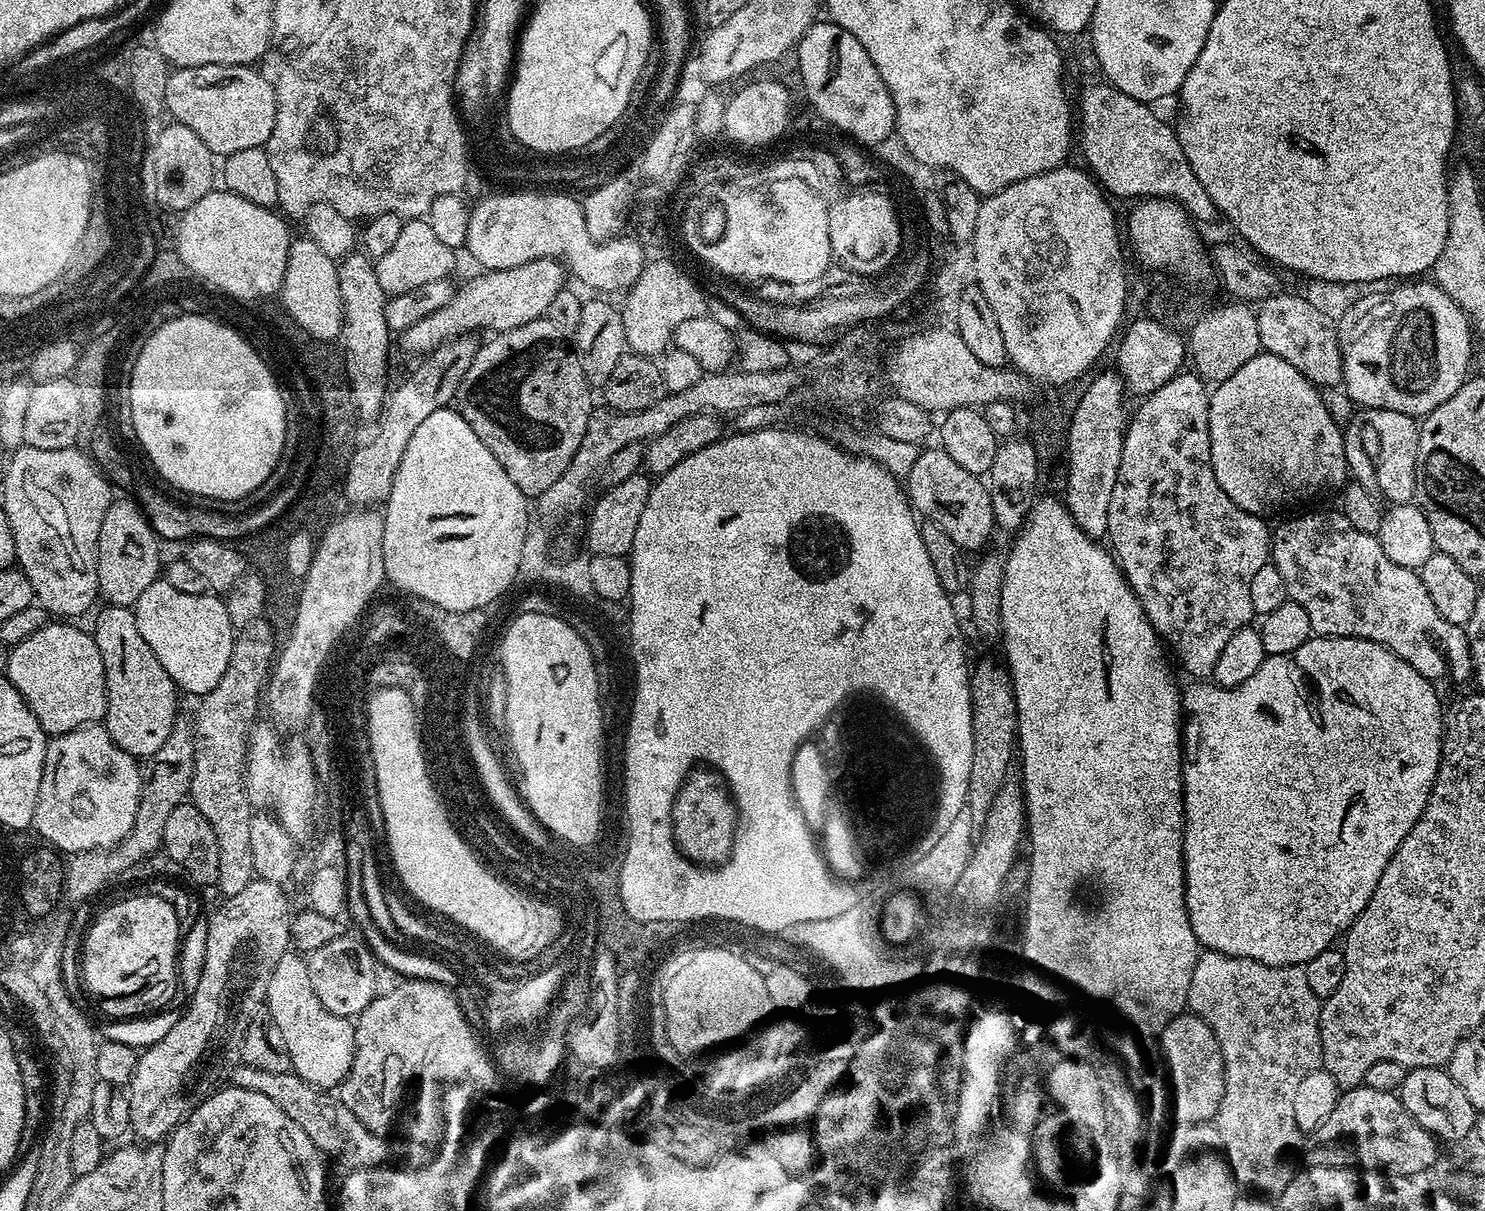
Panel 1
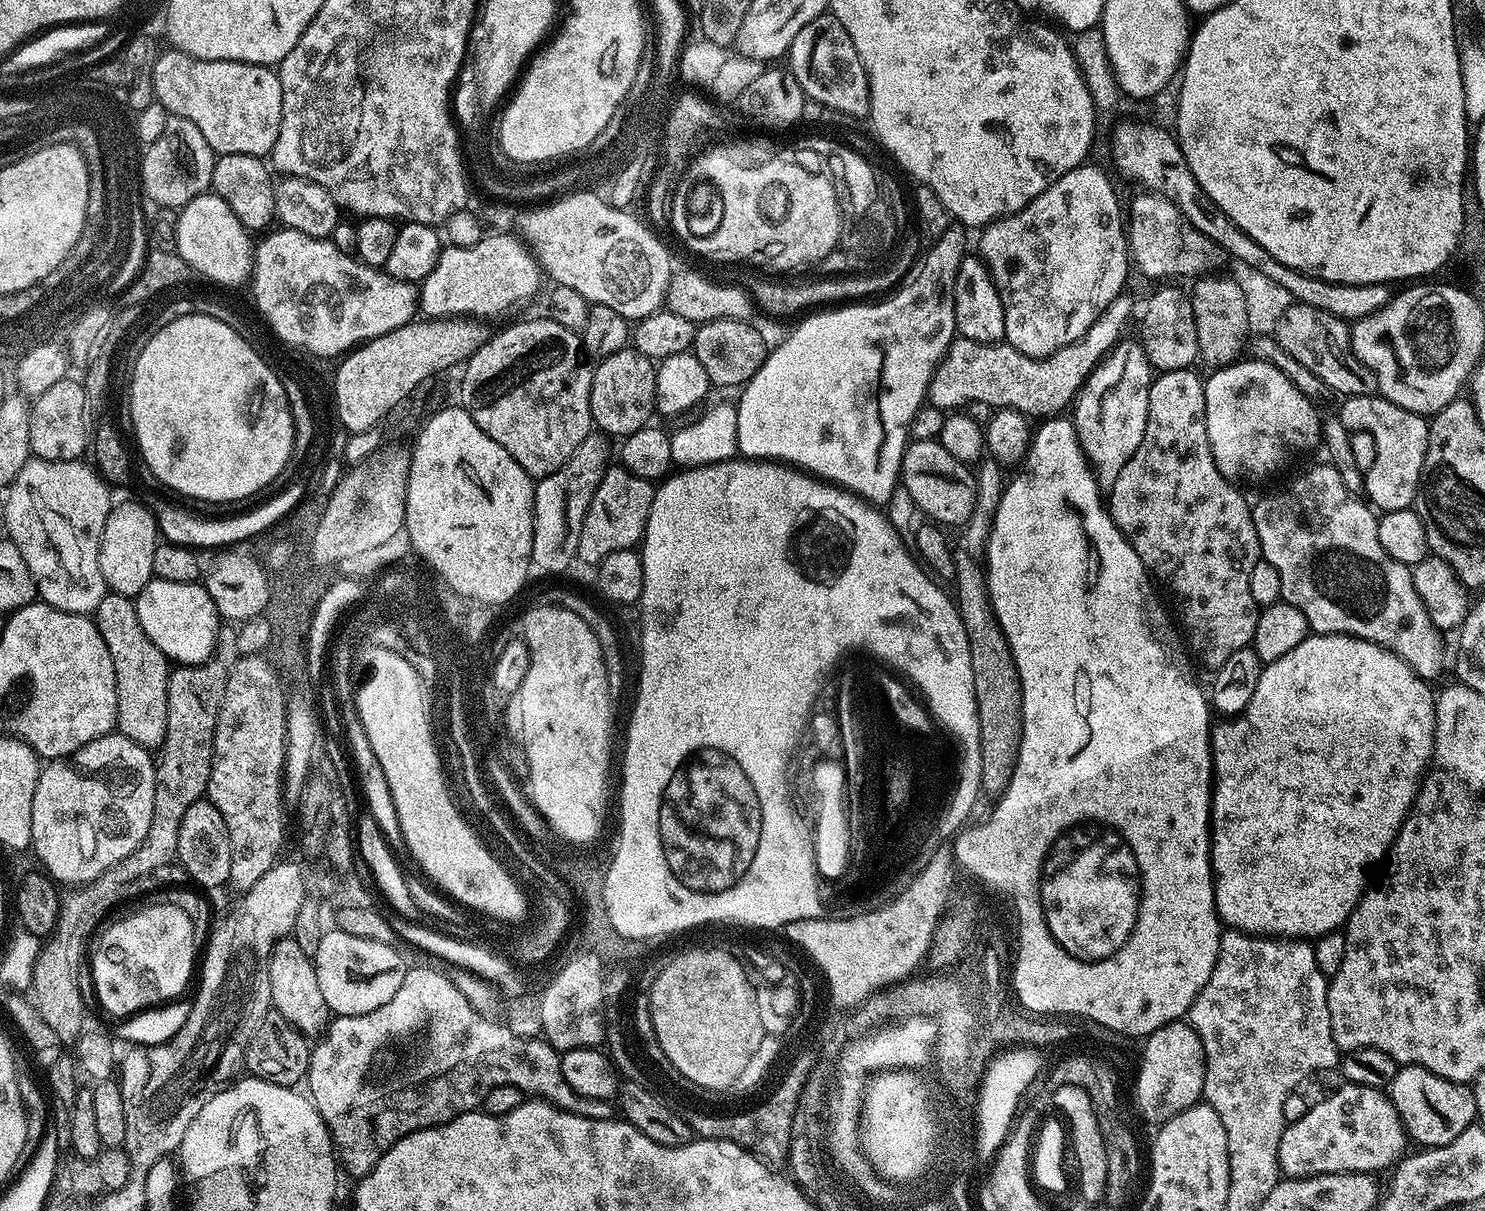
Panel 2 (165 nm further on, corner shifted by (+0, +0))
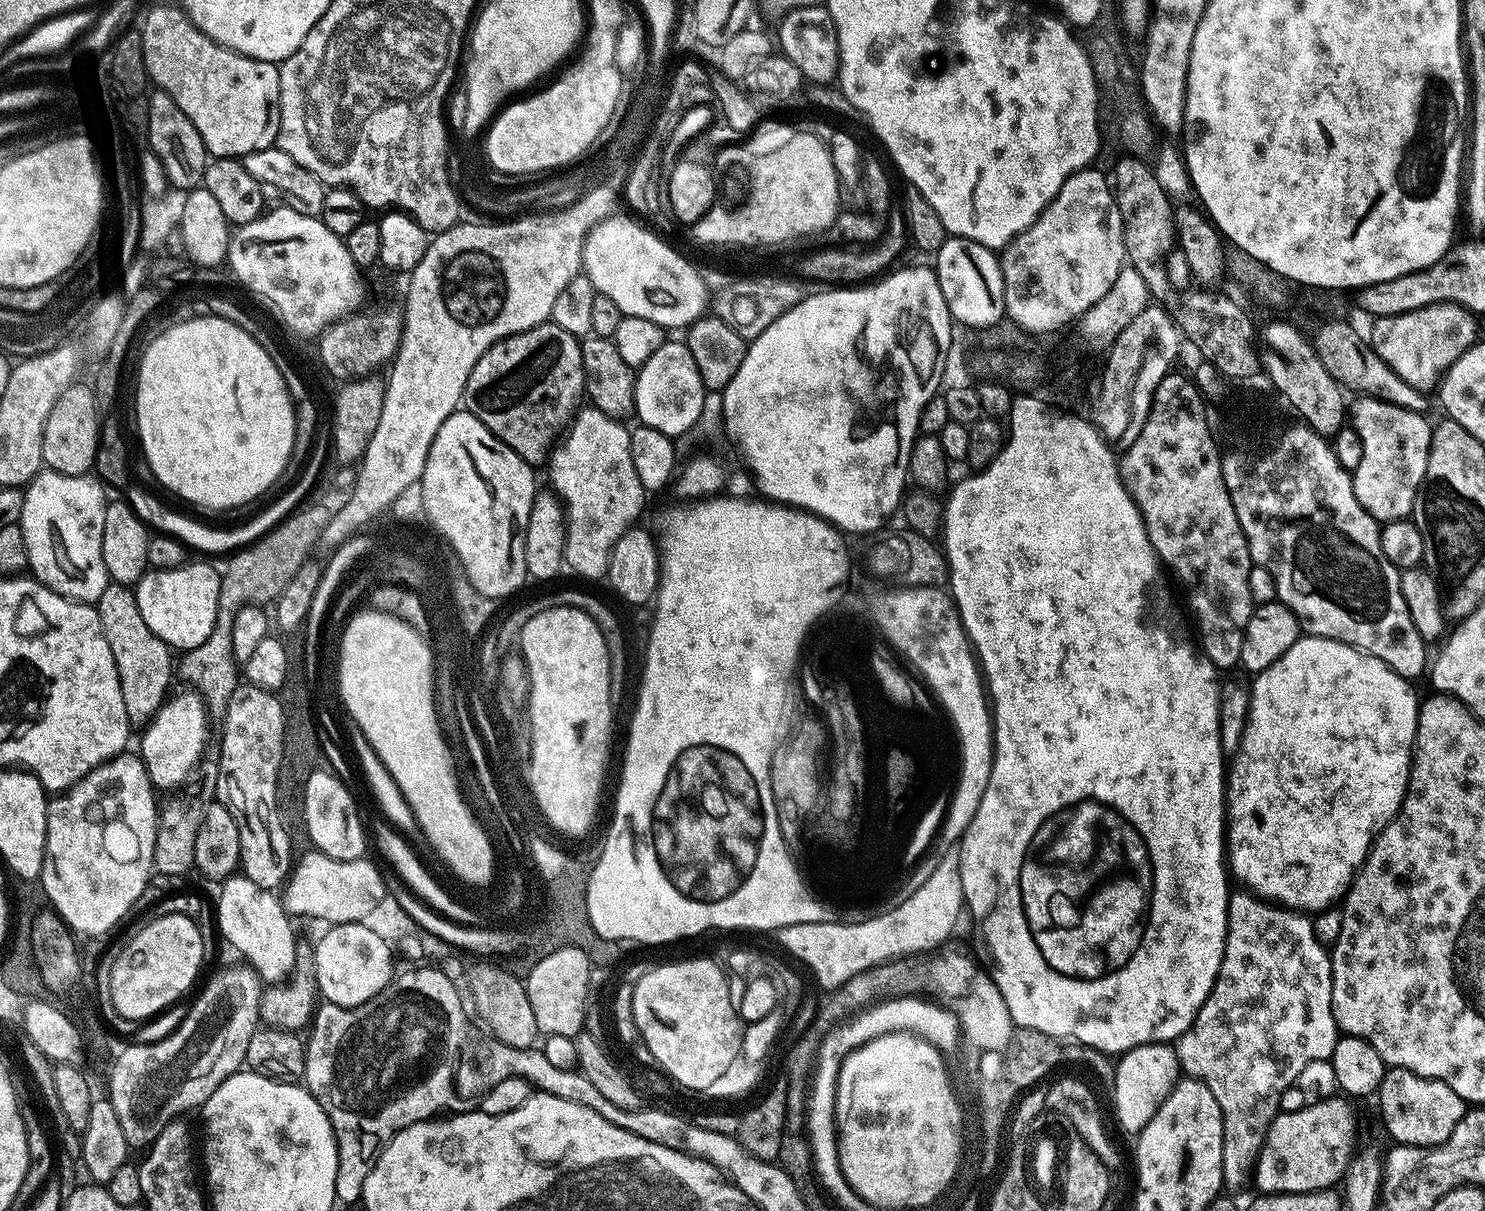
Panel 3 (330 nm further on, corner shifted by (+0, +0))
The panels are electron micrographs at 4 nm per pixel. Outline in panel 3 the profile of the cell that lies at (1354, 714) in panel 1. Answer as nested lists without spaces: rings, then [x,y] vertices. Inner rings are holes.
[[[1301,635],[1298,642],[1294,642],[1294,646],[1290,646],[1290,650],[1286,650],[1286,654],[1282,654],[1282,658],[1278,658],[1278,662],[1271,664],[1266,670],[1255,673],[1253,684],[1250,684],[1250,710],[1248,711],[1248,721],[1246,722],[1246,730],[1242,746],[1237,753],[1238,759],[1232,766],[1226,776],[1226,860],[1230,865],[1230,872],[1233,877],[1236,876],[1240,880],[1245,880],[1257,895],[1263,896],[1265,899],[1277,902],[1278,904],[1300,911],[1305,914],[1315,914],[1324,908],[1333,907],[1347,893],[1352,880],[1356,877],[1356,873],[1360,871],[1364,860],[1368,857],[1368,851],[1372,848],[1372,841],[1376,839],[1377,834],[1387,826],[1393,816],[1397,816],[1400,807],[1404,801],[1404,796],[1408,792],[1408,775],[1412,769],[1412,745],[1416,743],[1416,716],[1420,713],[1420,705],[1418,703],[1418,695],[1411,688],[1409,681],[1405,677],[1397,674],[1389,664],[1382,662],[1378,658],[1374,658],[1369,652],[1361,652],[1358,648],[1351,648],[1348,644],[1343,644],[1337,640],[1330,638],[1322,638],[1321,636]]]

